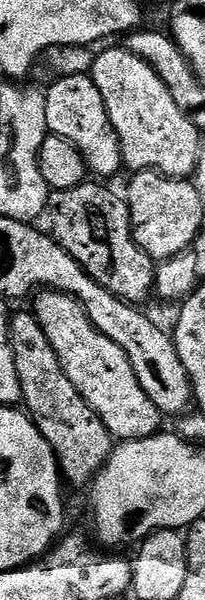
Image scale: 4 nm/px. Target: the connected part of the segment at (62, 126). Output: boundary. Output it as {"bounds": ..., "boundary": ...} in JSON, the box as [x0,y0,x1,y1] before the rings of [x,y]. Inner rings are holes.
{"bounds":[45,74,124,180],"boundary":[[[90,74],[68,76],[66,80],[57,80],[45,90],[45,118],[48,131],[73,144],[85,156],[88,171],[96,179],[107,180],[118,170],[124,169],[123,153],[117,132],[109,120],[109,112],[105,108],[105,100],[101,100],[101,92]]]}

